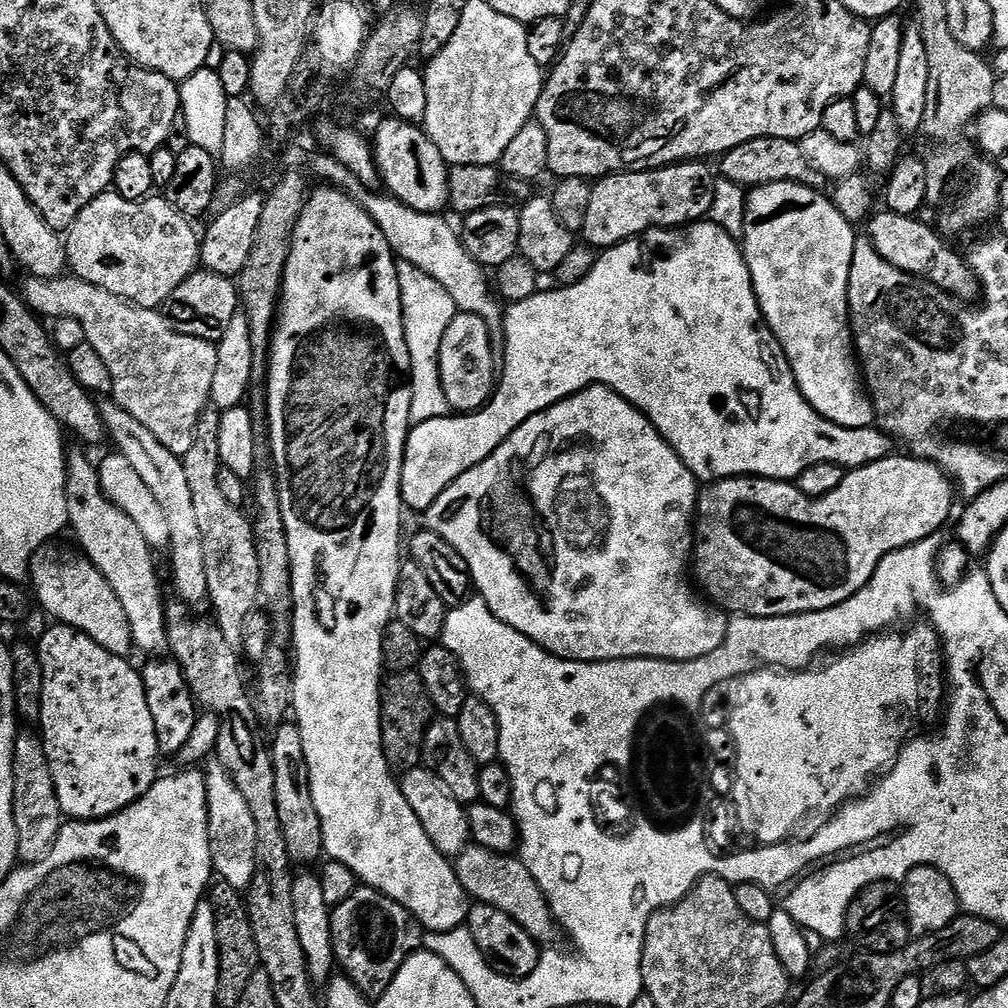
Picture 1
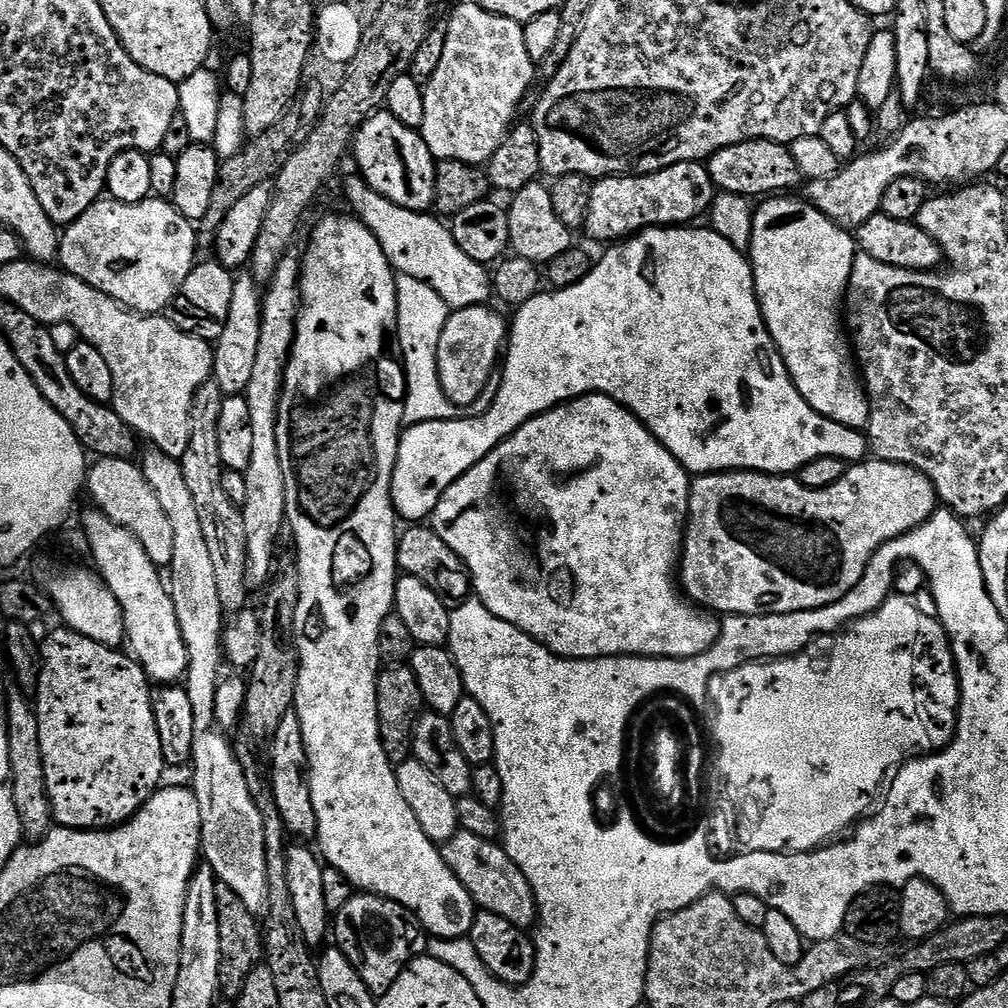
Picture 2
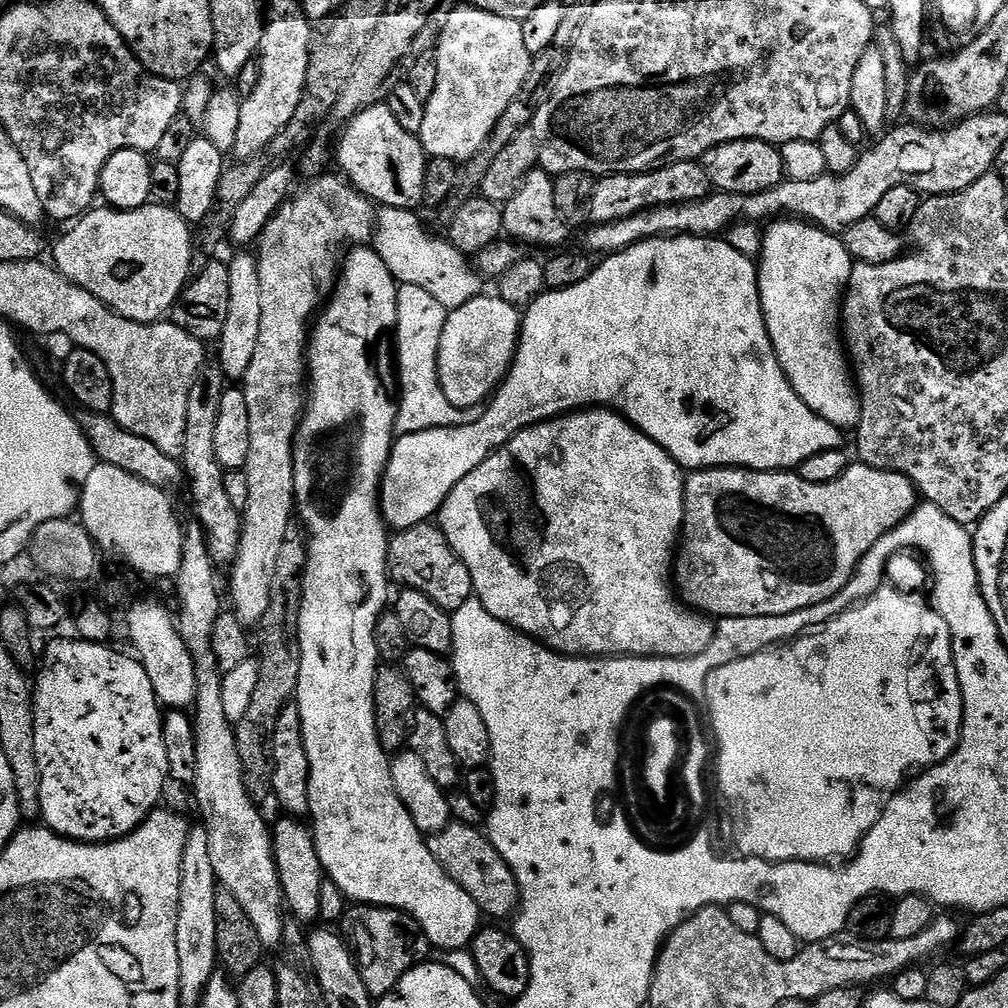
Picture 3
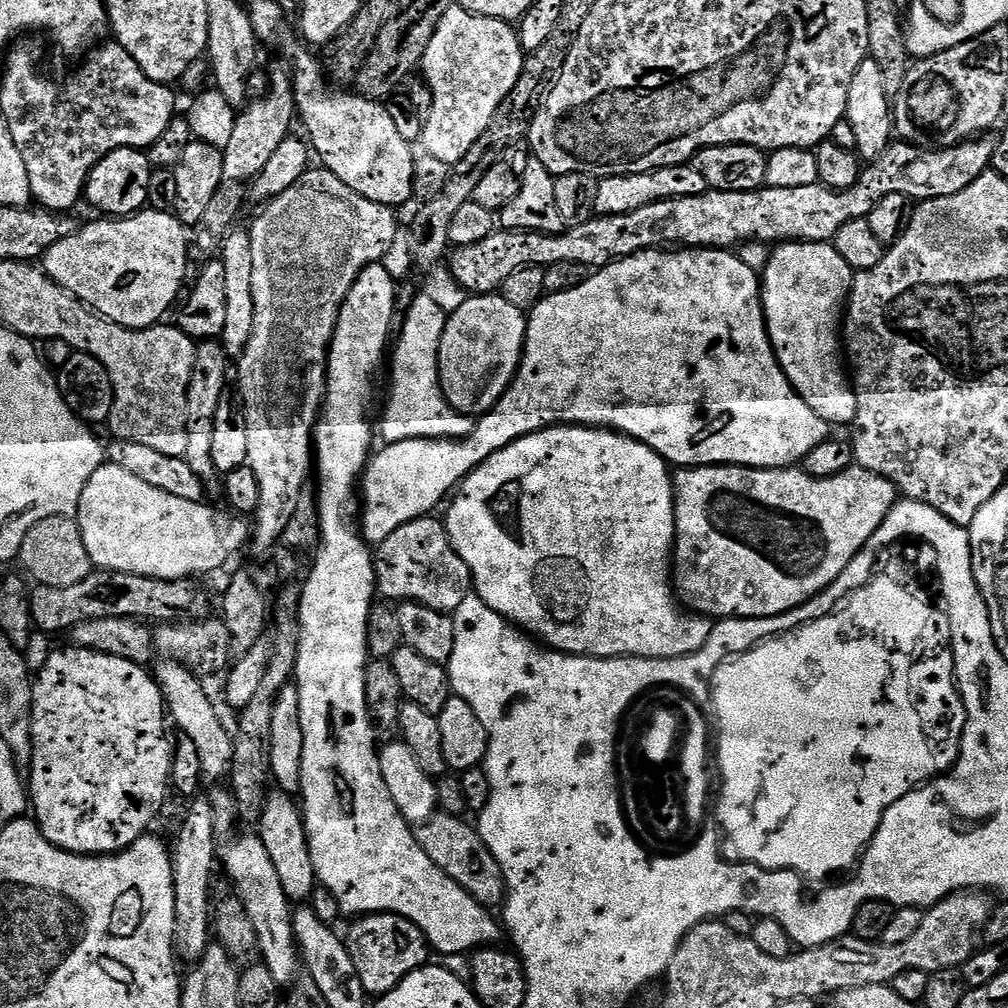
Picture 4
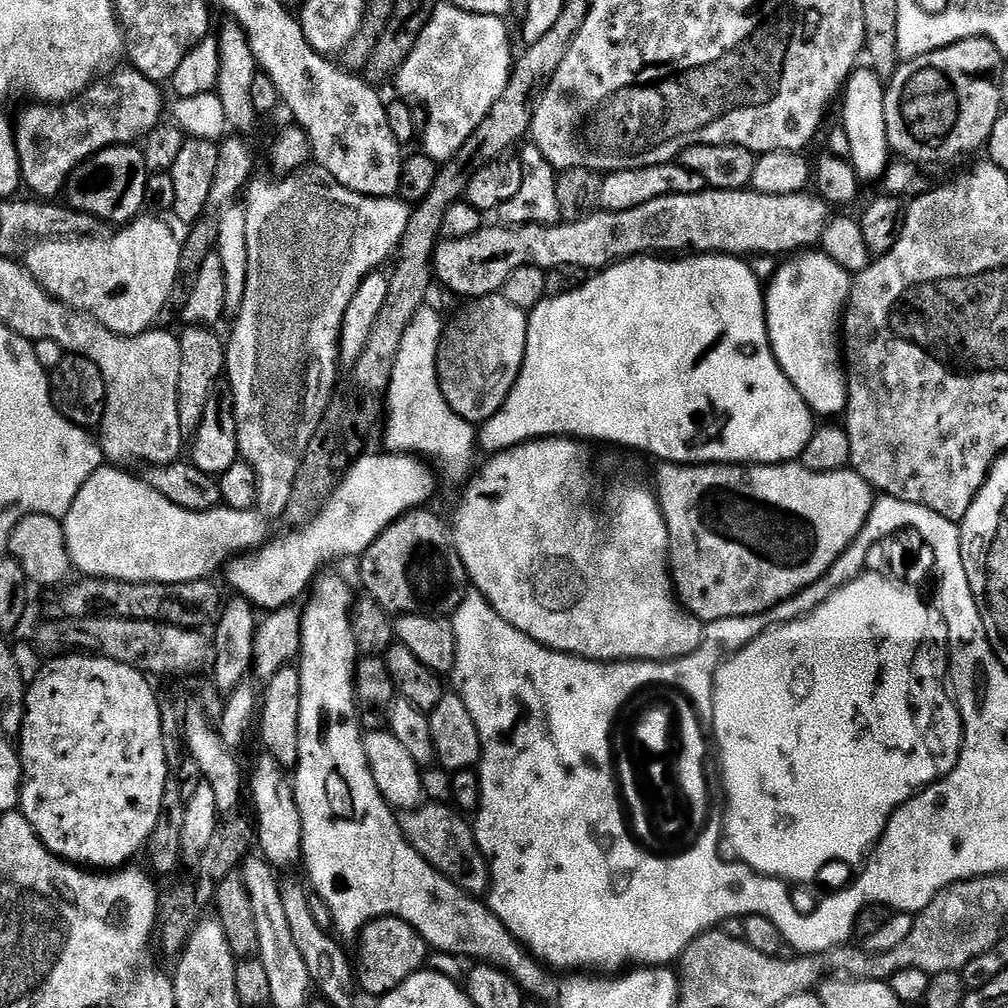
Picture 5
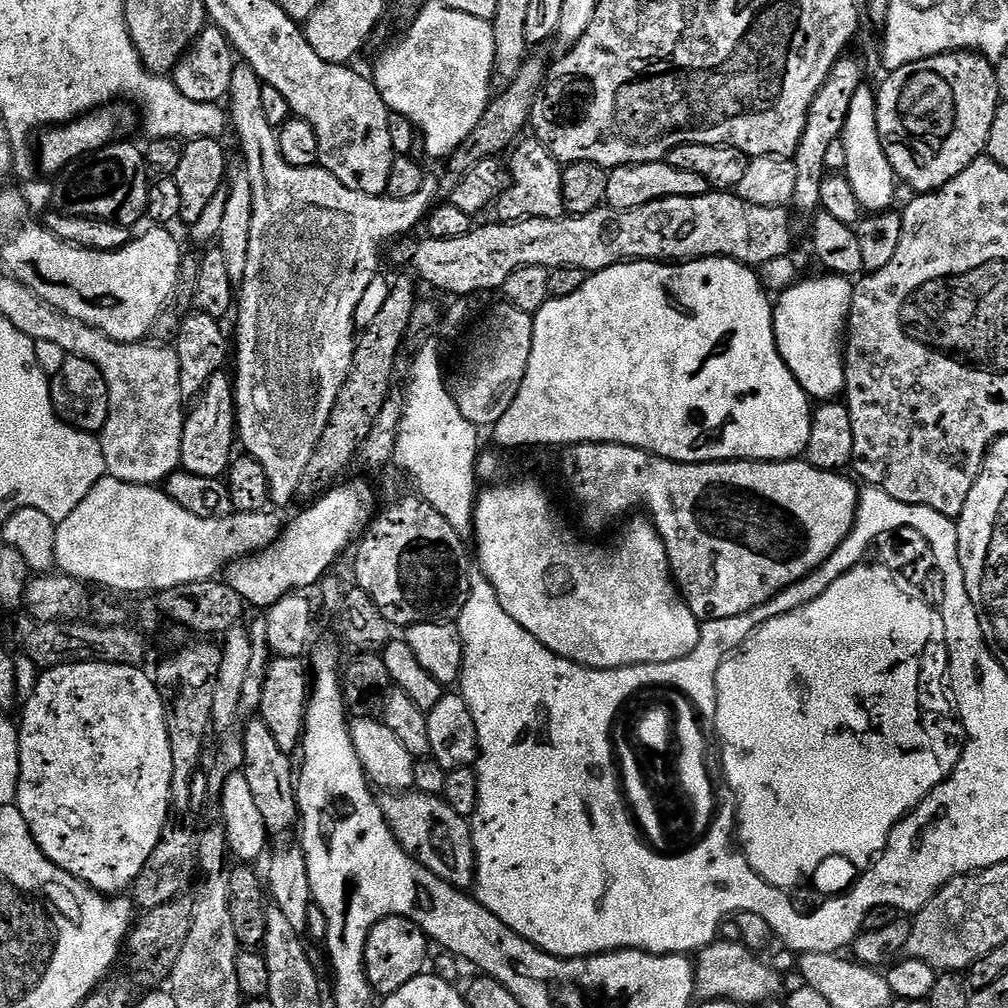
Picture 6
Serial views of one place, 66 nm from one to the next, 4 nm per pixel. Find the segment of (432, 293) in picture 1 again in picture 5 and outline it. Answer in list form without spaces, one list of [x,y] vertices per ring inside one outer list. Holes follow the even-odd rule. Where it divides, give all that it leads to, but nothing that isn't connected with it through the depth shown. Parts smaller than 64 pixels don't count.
[[[432,306],[420,308],[418,314],[414,314],[414,322],[406,326],[402,347],[398,349],[398,362],[394,362],[394,374],[388,387],[383,447],[397,454],[419,454],[429,461],[437,460],[441,473],[444,471],[450,479],[464,482],[473,471],[472,451],[478,448],[478,432],[474,425],[466,422],[466,418],[454,414],[446,398],[442,398],[436,355],[445,327],[445,317],[440,317]]]

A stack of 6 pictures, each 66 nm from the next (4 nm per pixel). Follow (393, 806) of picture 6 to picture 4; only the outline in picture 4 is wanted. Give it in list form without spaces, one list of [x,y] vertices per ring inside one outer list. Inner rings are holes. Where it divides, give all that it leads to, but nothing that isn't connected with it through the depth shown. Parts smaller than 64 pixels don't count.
[[[437,814],[415,829],[416,841],[422,846],[422,850],[426,850],[430,862],[434,862],[434,866],[454,878],[454,882],[458,882],[458,886],[462,886],[466,894],[473,896],[489,910],[499,909],[506,895],[504,874],[494,854],[490,854],[486,842],[482,842],[479,831],[473,825],[471,828],[466,821],[467,819],[458,816]]]

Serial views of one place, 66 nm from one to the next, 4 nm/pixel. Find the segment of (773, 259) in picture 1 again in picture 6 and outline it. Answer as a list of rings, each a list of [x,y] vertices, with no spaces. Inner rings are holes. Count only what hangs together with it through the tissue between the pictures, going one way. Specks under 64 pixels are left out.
[[[823,275],[813,280],[797,279],[792,287],[779,293],[772,325],[780,357],[804,393],[816,402],[832,402],[844,392],[846,329],[854,284],[847,276]]]

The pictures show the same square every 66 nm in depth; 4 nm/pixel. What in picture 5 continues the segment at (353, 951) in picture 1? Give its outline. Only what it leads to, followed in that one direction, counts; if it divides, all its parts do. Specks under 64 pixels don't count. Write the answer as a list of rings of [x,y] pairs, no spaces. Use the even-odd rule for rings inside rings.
[[[381,916],[378,920],[371,920],[358,937],[360,944],[360,964],[358,960],[358,984],[372,995],[379,998],[386,995],[390,990],[402,986],[406,978],[421,971],[425,967],[424,959],[430,955],[428,944],[404,920],[397,916]]]

